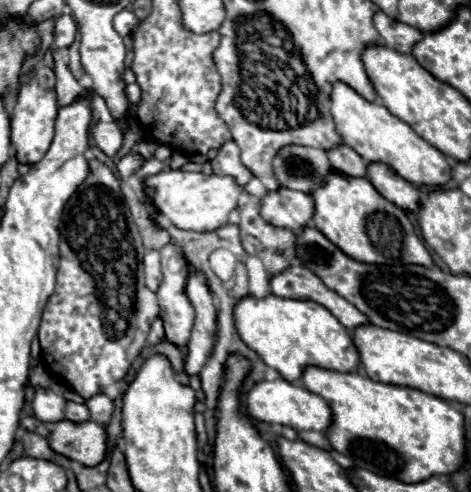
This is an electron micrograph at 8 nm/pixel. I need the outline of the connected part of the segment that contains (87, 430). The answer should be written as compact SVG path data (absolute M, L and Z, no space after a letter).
M60 420L54 424L54 430L50 432L50 448L56 454L62 454L70 460L76 460L84 466L96 466L106 454L106 430L104 430L104 426L100 426L92 420L86 420L80 424L70 422L70 420Z

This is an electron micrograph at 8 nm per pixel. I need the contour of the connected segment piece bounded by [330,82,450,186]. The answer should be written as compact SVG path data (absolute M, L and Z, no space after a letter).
M336 82L330 94L332 118L336 124L336 132L342 142L356 150L366 162L384 162L392 166L404 180L416 186L442 186L450 178L450 164L440 150L422 140L406 122L390 114L386 106L380 102L368 102L356 90L352 90L344 82Z

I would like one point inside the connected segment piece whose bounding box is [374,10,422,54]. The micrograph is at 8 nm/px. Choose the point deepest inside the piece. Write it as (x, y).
(398, 36)

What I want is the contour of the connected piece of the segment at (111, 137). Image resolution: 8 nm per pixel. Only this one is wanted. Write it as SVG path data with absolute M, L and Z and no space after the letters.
M96 122L92 128L92 138L96 146L108 156L114 156L122 146L122 130L116 122L110 122L110 124Z

